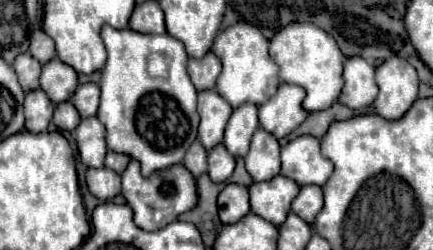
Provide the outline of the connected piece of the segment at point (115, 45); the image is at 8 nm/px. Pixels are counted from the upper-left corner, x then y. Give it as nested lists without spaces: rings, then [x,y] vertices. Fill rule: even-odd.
[[[105,25],[105,29],[101,29],[101,39],[103,39],[105,47],[107,47],[107,63],[105,63],[105,67],[103,67],[103,77],[101,77],[101,81],[99,81],[99,87],[101,87],[101,105],[99,105],[99,111],[97,111],[97,119],[105,125],[107,149],[109,149],[109,151],[115,151],[115,153],[125,153],[125,155],[129,155],[131,159],[137,159],[137,161],[141,163],[141,173],[143,173],[143,177],[149,177],[149,175],[153,175],[155,171],[163,171],[163,169],[167,169],[167,167],[171,167],[171,165],[181,163],[183,157],[185,157],[185,153],[187,153],[187,149],[189,149],[191,143],[197,139],[197,125],[199,125],[197,91],[193,89],[193,83],[189,81],[187,71],[185,71],[185,81],[177,81],[177,79],[153,79],[153,77],[149,77],[149,73],[147,73],[147,55],[149,55],[149,53],[163,53],[163,55],[169,55],[169,57],[175,59],[175,61],[183,61],[183,65],[185,65],[187,53],[185,53],[183,43],[177,41],[175,37],[167,35],[167,33],[165,33],[165,35],[143,35],[143,33],[137,33],[137,31],[131,31],[131,29],[121,29],[121,31],[119,31],[119,29],[113,29],[113,27],[109,27],[109,25]]]

